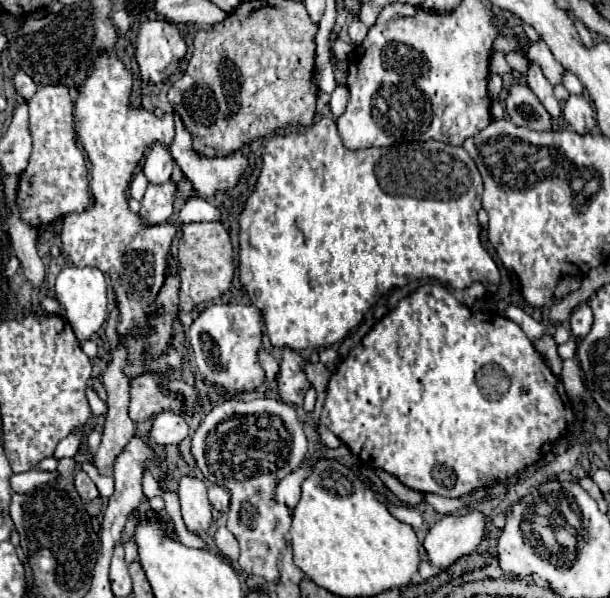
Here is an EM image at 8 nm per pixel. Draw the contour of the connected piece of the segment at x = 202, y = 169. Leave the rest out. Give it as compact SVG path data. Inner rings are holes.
M174 114L174 128L176 128L176 136L172 140L172 146L170 146L170 152L172 152L172 158L174 162L180 166L180 170L184 172L184 176L192 182L194 190L198 190L202 196L210 198L214 196L216 192L220 190L226 190L230 186L234 186L238 180L240 180L240 174L244 172L246 168L246 162L248 158L242 156L240 152L234 152L226 158L208 158L196 150L192 150L192 134L188 134L188 128L184 126L184 122L180 120L178 114Z

